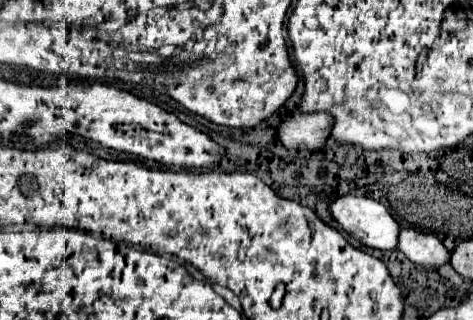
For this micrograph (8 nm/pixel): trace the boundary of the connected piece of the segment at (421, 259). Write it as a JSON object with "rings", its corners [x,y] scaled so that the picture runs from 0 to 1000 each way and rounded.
{"rings":[[[848,713],[839,781],[852,788],[873,825],[886,831],[937,831],[949,819],[949,781],[915,731],[882,725],[873,713]]]}

